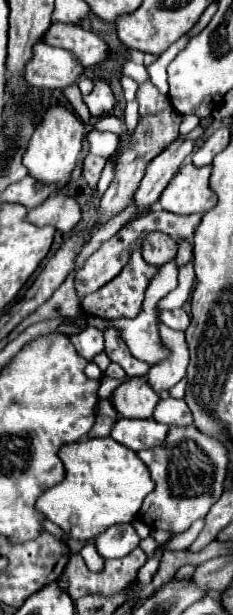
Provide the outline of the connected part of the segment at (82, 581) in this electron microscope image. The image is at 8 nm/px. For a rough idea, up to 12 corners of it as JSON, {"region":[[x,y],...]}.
{"region":[[145,551],[107,559],[91,573],[81,555],[65,567],[69,595],[111,597],[137,579]]}

